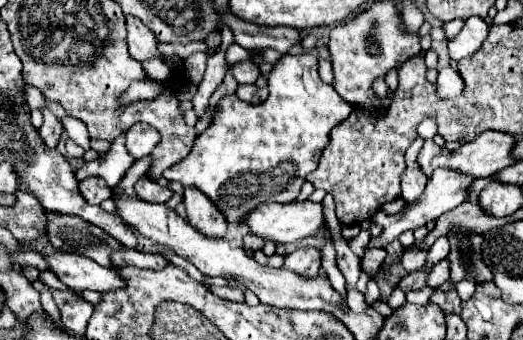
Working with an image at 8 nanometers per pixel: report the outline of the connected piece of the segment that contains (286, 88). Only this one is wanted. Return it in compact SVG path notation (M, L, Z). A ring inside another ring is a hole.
M311 53L283 55L271 69L269 75L269 97L259 105L241 101L235 95L227 95L219 101L217 119L195 139L195 145L181 163L163 171L165 179L179 179L185 187L197 187L209 195L209 199L221 209L229 223L239 223L245 213L255 209L259 203L283 201L293 203L299 195L305 175L317 169L321 151L327 145L329 131L339 125L353 107L339 97L339 93L321 81L317 73L317 57Z

